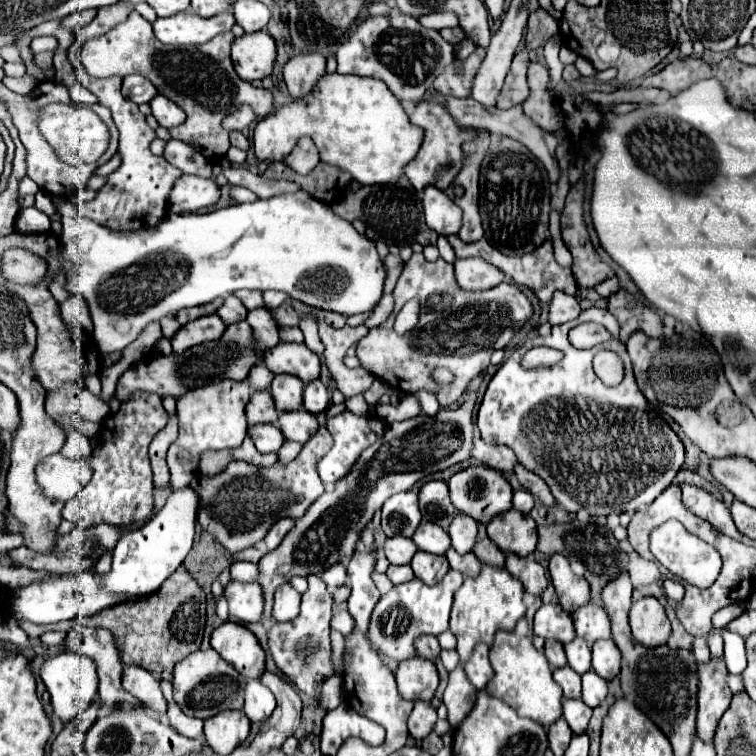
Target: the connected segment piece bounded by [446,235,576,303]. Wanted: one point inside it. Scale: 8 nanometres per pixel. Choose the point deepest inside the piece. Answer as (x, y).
(538, 270)

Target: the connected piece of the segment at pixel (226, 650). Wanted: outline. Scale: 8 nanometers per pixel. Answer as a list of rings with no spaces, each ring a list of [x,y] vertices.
[[[226,621],[212,633],[212,649],[226,659],[228,663],[234,663],[236,671],[244,677],[258,679],[264,671],[264,651],[254,637],[252,631],[248,631],[240,623]]]

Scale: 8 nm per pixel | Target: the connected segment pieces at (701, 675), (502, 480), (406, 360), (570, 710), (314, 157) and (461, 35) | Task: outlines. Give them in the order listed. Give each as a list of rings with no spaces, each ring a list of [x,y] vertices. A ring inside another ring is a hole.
[[[710,659],[708,663],[698,663],[698,713],[696,713],[696,735],[700,739],[714,739],[714,731],[718,725],[718,719],[730,705],[730,689],[726,685],[728,669],[724,659]]]
[[[482,465],[466,467],[460,473],[450,477],[448,487],[450,487],[450,497],[452,497],[454,507],[460,513],[470,515],[478,523],[488,525],[496,515],[502,515],[508,509],[512,509],[512,487],[506,481],[506,477],[498,471],[494,471],[494,469],[488,469],[488,467],[482,467]]]
[[[414,253],[410,261],[404,263],[404,271],[394,287],[394,299],[394,311],[388,321],[370,329],[358,343],[356,355],[362,361],[362,367],[378,379],[404,393],[430,391],[438,397],[440,407],[456,403],[482,367],[490,365],[490,355],[496,349],[506,347],[522,323],[534,315],[532,303],[516,285],[502,283],[488,291],[464,291],[456,283],[454,267],[450,263],[444,259],[430,263],[422,253]],[[412,297],[420,297],[420,323],[414,331],[398,335],[392,329],[394,317]],[[434,367],[450,369],[456,377],[454,383],[450,387],[434,387],[434,383],[430,383],[430,369]]]
[[[562,699],[562,707],[564,707],[564,719],[568,721],[570,729],[578,735],[584,733],[592,715],[592,709],[584,703],[584,701],[576,701],[576,699]]]
[[[300,137],[292,153],[284,159],[288,167],[292,167],[296,173],[310,173],[318,163],[320,163],[320,153],[310,137]]]
[[[458,25],[458,27],[454,27],[454,29],[444,29],[444,31],[440,31],[442,33],[442,37],[448,41],[448,43],[452,43],[452,45],[458,45],[462,39],[466,39],[466,33],[464,33],[464,29]]]

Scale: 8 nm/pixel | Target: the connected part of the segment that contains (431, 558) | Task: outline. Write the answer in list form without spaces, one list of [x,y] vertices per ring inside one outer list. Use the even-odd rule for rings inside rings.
[[[416,551],[410,565],[414,569],[414,575],[428,585],[436,585],[450,569],[446,557],[438,557],[438,555],[432,555],[426,551]]]

